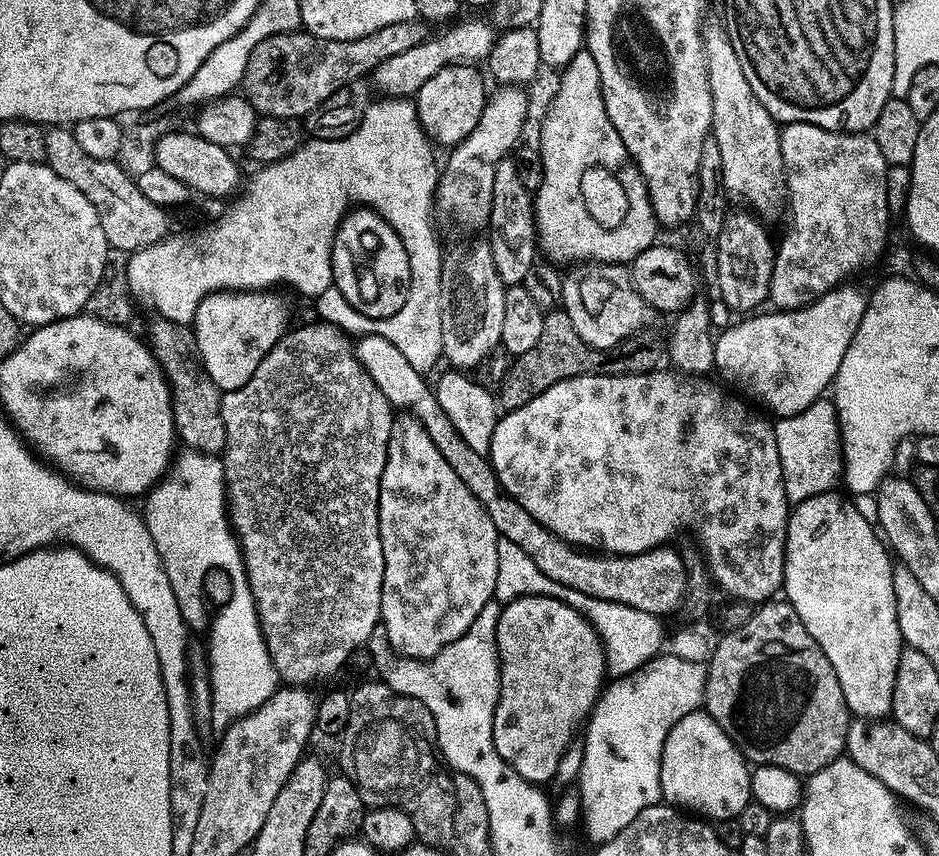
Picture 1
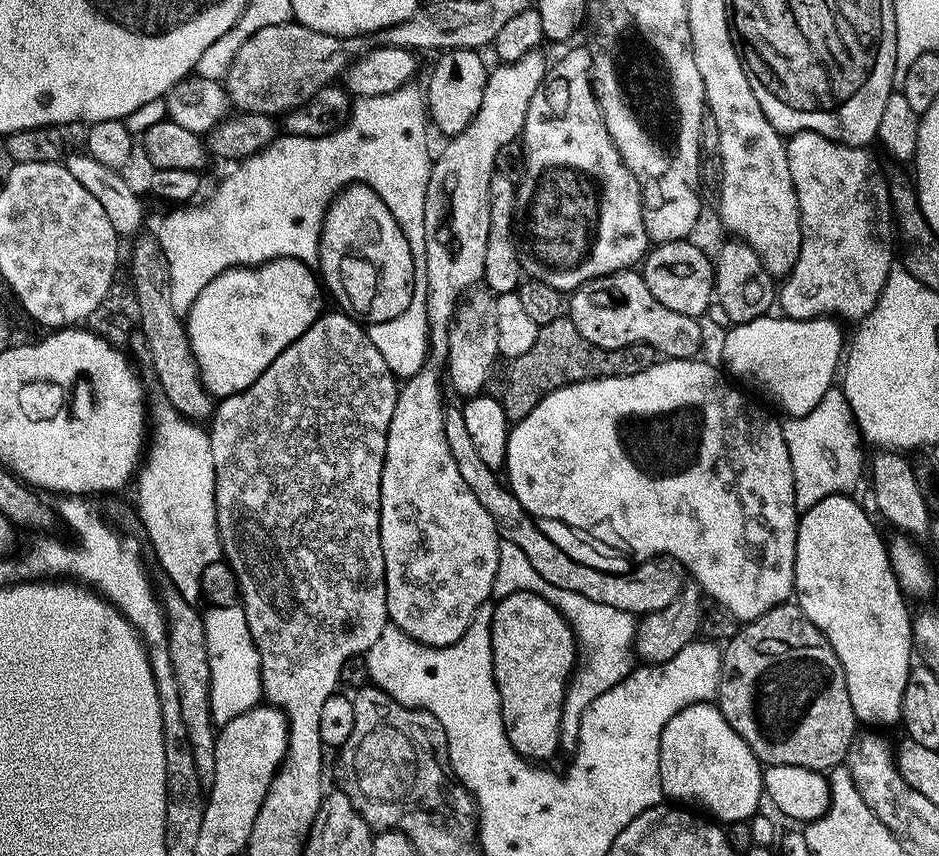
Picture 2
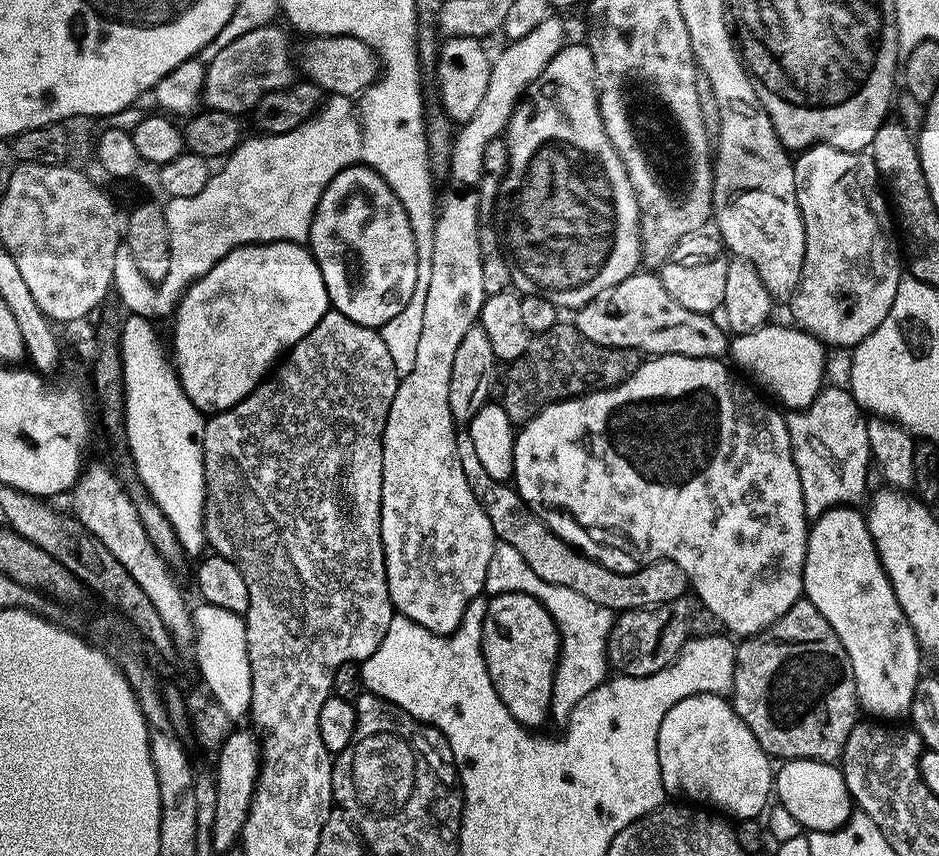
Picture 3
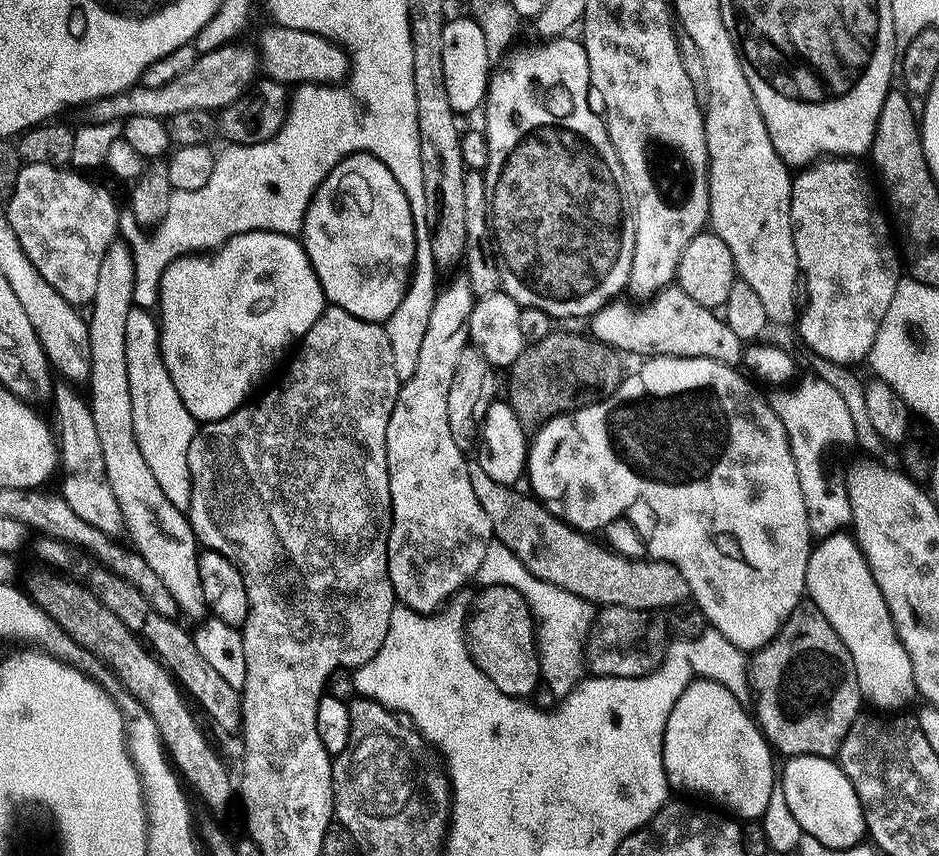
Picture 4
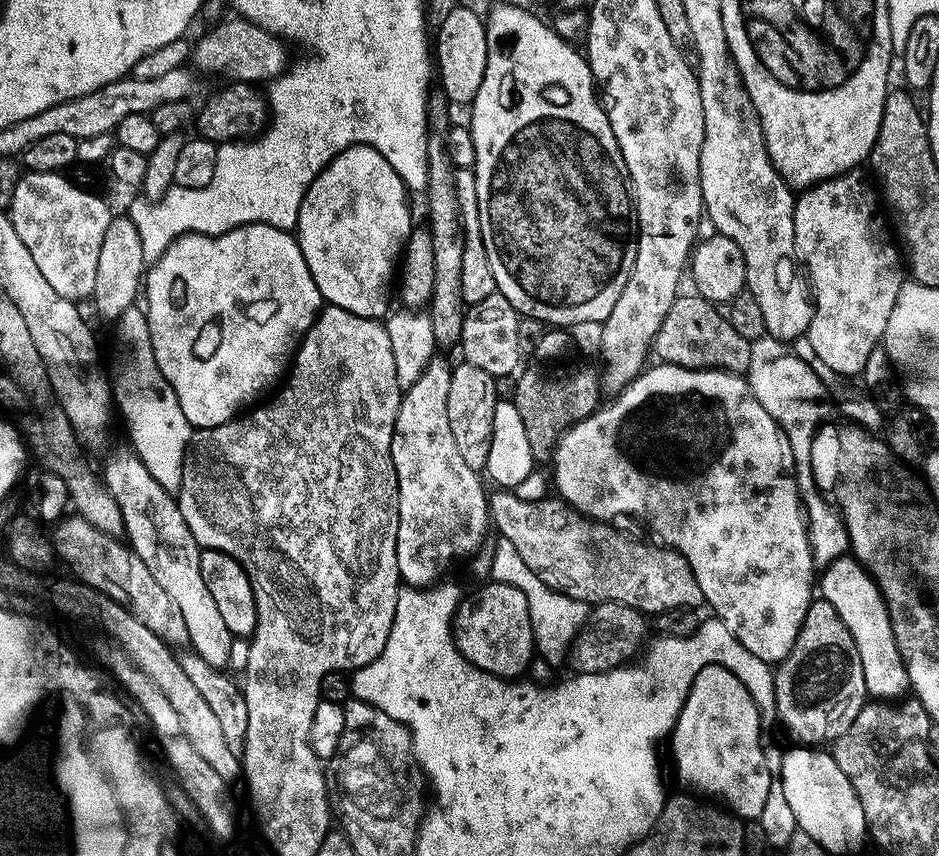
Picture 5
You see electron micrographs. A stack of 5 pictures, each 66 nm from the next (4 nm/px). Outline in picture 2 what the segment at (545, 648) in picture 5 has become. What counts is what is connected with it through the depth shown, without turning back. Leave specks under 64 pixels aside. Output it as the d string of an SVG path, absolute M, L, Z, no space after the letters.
M501 543L498 558L498 578L494 578L493 597L503 598L516 592L529 592L541 596L550 606L554 606L566 617L572 633L576 635L578 645L578 667L568 681L566 702L562 706L562 726L560 727L560 752L565 757L576 755L580 735L582 734L582 718L590 706L602 694L606 694L614 686L618 686L626 677L632 675L638 664L636 652L637 617L622 610L614 610L614 606L601 606L582 594L574 594L574 590L558 590L558 586L550 586L534 566L526 559L526 554L518 550L518 546Z

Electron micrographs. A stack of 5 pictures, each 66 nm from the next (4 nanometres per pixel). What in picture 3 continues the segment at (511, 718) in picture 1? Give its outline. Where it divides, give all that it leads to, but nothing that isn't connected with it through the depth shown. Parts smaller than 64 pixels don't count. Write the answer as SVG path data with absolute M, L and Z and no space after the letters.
M511 592L491 597L488 601L488 613L484 622L484 657L486 670L490 670L490 678L494 682L494 690L498 690L498 698L510 710L510 714L523 728L540 730L550 720L552 695L554 694L554 678L556 667L560 665L560 631L554 618L534 598L521 592Z

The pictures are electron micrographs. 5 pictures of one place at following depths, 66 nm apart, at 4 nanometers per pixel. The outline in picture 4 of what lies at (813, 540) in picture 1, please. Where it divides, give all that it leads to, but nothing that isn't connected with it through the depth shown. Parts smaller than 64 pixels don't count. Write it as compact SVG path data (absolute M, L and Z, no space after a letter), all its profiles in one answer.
M837 534L815 545L808 567L807 595L850 650L858 670L860 695L867 703L869 700L876 708L904 708L912 699L917 699L910 654L902 646L886 598L855 535Z

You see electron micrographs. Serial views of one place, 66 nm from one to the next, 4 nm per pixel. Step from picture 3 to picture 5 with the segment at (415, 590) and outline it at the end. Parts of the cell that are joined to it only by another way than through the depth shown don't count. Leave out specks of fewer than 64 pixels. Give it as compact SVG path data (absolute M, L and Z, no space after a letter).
M434 358L433 360L431 360L430 363L428 363L428 368L424 371L424 373L422 374L422 378L418 381L418 383L416 383L414 387L407 389L407 391L403 393L400 402L400 413L398 414L398 422L396 423L396 433L394 434L394 442L392 443L392 457L394 458L394 470L398 474L398 490L400 491L400 525L398 526L398 570L400 571L401 581L403 581L403 583L407 585L407 587L415 588L417 590L427 590L433 586L439 585L441 581L445 579L445 577L443 578L444 571L446 571L447 568L450 567L451 564L455 562L455 560L465 560L465 562L468 562L475 558L477 555L479 555L481 549L485 547L486 541L484 541L484 539L486 539L488 536L488 528L490 532L490 513L488 510L488 502L490 498L486 492L484 494L485 481L482 479L482 476L481 476L482 481L480 481L479 474L476 473L475 470L472 469L470 465L468 465L467 458L464 457L463 452L460 450L460 446L462 448L462 444L461 441L457 439L456 435L454 434L454 430L452 429L452 423L450 422L450 414L448 413L448 403L450 402L450 386L452 385L452 373L454 371L454 368L451 363L448 365L446 361L440 359L441 358Z

